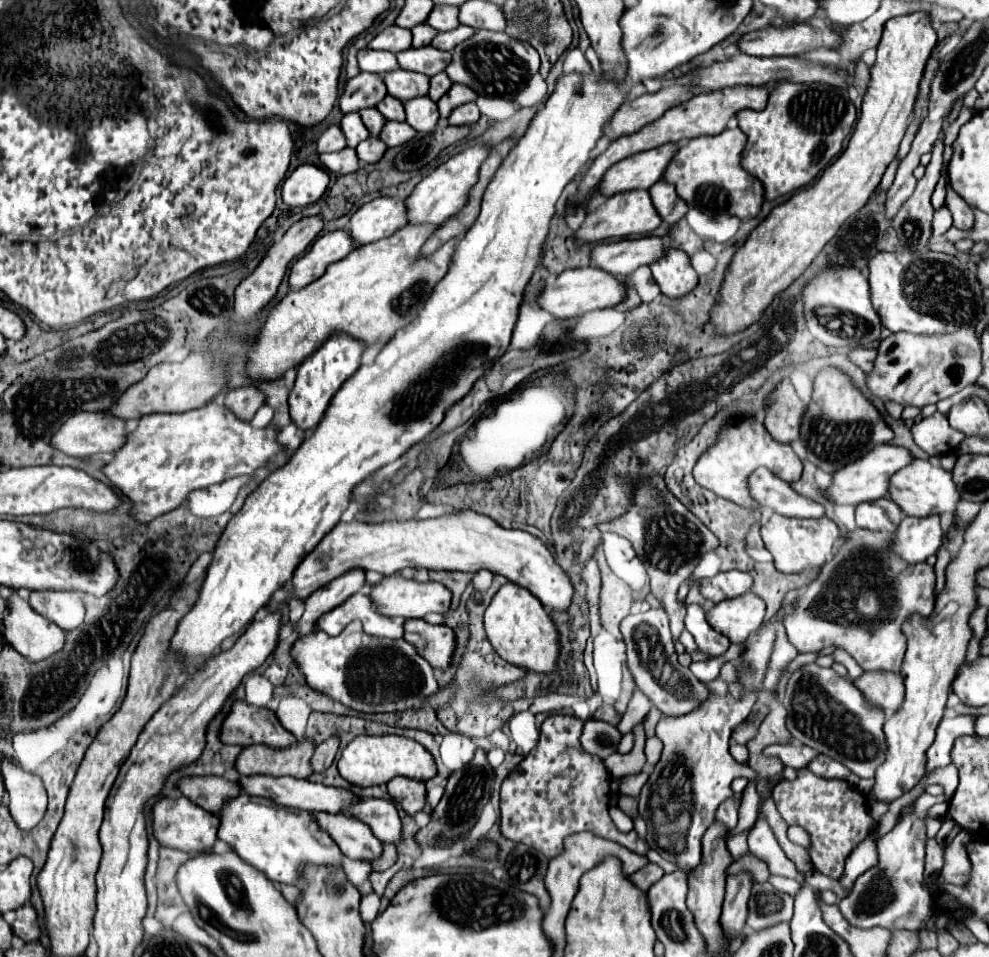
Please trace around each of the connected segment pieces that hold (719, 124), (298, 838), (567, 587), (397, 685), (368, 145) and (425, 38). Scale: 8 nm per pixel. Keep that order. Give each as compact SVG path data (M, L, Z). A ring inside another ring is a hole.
M743 84L739 86L733 86L733 88L723 88L723 90L715 90L715 92L701 92L701 94L695 94L691 100L687 102L681 102L673 108L669 108L659 120L643 126L639 132L635 134L629 134L629 136L621 136L617 138L615 142L609 144L609 148L591 164L591 168L587 170L587 174L583 176L583 180L579 182L577 186L577 192L575 196L569 196L569 204L573 206L587 206L589 200L593 198L593 194L597 192L597 186L603 178L603 174L607 172L607 168L611 168L615 162L627 158L627 156L633 156L641 150L651 150L651 148L657 148L657 146L663 146L663 144L669 144L669 142L681 142L681 140L689 140L689 138L697 138L697 136L703 136L703 134L721 134L725 128L727 128L727 122L729 118L733 118L737 112L745 110L745 108L751 108L751 110L761 110L765 108L767 104L767 98L769 98L769 88L767 86L757 86L757 88L745 88Z
M245 792L237 800L225 804L225 812L219 818L219 840L227 842L245 862L255 866L273 882L295 884L299 878L297 868L301 864L327 864L337 866L343 860L339 846L331 836L317 828L313 816L305 810L281 808L269 800L253 798Z
M459 510L429 520L407 522L339 522L331 532L321 538L321 544L301 560L297 572L291 578L291 586L285 592L285 602L297 598L305 600L317 588L329 584L337 576L351 568L377 570L383 576L391 576L403 568L427 568L427 570L461 570L479 572L491 570L511 582L527 588L551 610L567 610L573 598L573 586L567 574L557 566L551 552L541 540L523 532L501 528L495 520L475 510Z
M357 620L353 624L349 624L339 636L327 636L325 632L317 630L311 632L309 636L301 636L293 648L291 648L291 658L297 664L299 672L305 676L307 686L311 686L313 690L331 696L333 700L341 702L343 706L363 712L363 714L377 714L377 712L385 712L385 708L393 706L393 710L407 710L417 706L417 702L425 700L427 696L431 696L433 692L437 692L437 680L433 676L433 668L429 668L429 662L423 660L421 656L417 656L415 648L401 640L391 640L391 638L377 638L377 636L369 636L363 632L361 624L357 624Z
M367 138L365 142L361 142L357 148L357 156L361 162L367 162L367 164L375 164L383 158L385 150L387 150L387 144L379 138Z
M419 24L419 26L411 28L411 32L413 32L413 46L415 48L431 44L431 40L437 36L437 30L431 28L429 24Z

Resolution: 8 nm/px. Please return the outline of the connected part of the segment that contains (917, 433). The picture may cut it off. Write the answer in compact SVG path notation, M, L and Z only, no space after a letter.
M935 412L933 416L915 422L911 432L917 446L923 448L929 456L949 454L963 440L963 434L953 430L941 412Z

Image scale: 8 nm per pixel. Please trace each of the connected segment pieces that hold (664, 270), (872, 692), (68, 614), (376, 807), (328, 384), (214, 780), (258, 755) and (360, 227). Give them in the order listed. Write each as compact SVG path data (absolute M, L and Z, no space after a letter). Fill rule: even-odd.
M669 248L667 256L657 264L651 264L651 272L661 292L669 298L681 298L697 286L697 272L693 270L689 256L683 250Z
M863 672L857 680L851 680L865 698L883 708L885 714L893 714L903 702L903 680L901 676L893 676L893 672Z
M31 592L29 604L35 612L53 620L63 630L81 626L85 618L83 600L77 592Z
M361 798L357 804L353 804L351 816L365 822L381 842L399 844L401 820L393 802L383 798Z
M333 334L313 356L309 356L299 368L297 368L297 380L289 394L289 406L291 406L291 420L301 430L313 430L319 420L323 418L331 398L341 388L341 384L355 374L355 370L361 364L361 352L365 344L359 340L347 336L347 334Z
M185 776L177 780L177 790L207 812L217 814L227 798L239 794L239 784L223 776Z
M311 740L297 742L293 748L269 748L263 744L247 746L235 762L239 774L267 774L267 776L293 776L309 778L313 774L311 756L315 744Z
M375 198L363 204L349 220L349 236L353 236L353 248L361 248L369 242L391 236L395 230L407 224L405 200Z

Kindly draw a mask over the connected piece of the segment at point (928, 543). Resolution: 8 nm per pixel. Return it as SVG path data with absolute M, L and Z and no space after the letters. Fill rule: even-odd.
M927 516L925 520L921 518L905 518L895 534L895 552L907 560L909 564L917 564L917 562L925 562L927 556L935 554L939 550L943 542L943 530L939 524L939 516Z

